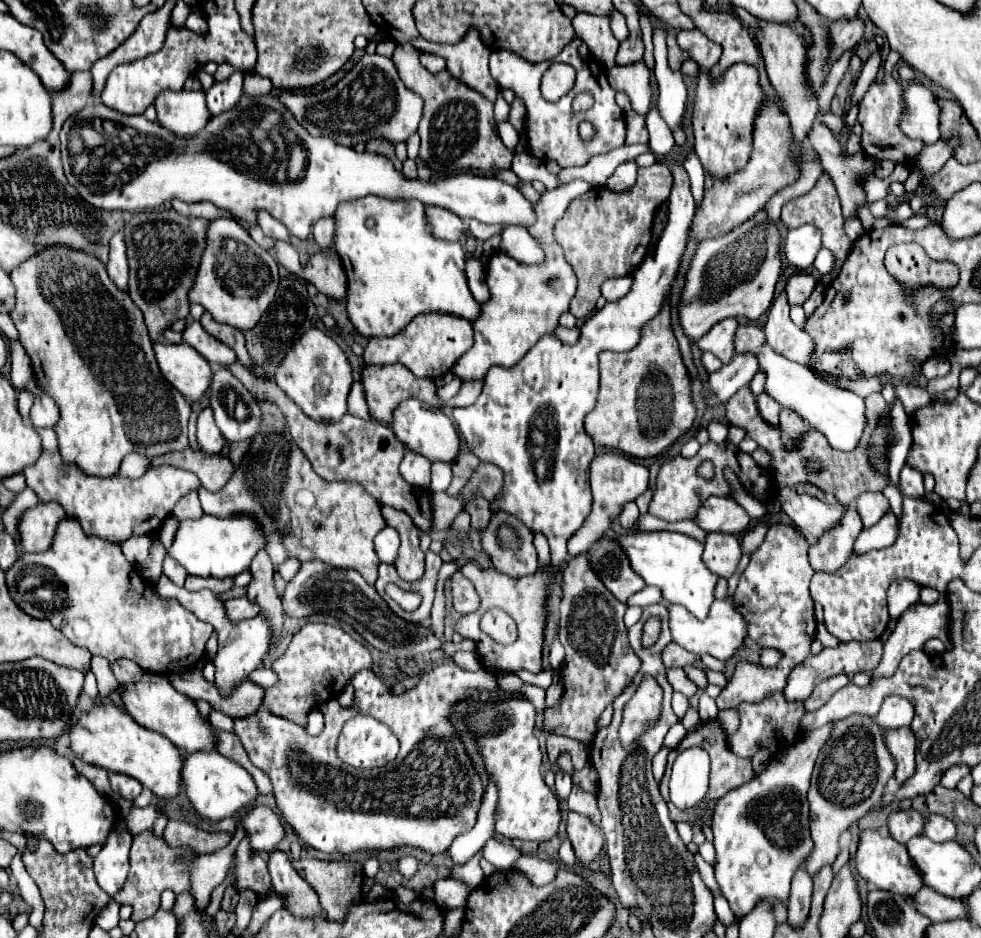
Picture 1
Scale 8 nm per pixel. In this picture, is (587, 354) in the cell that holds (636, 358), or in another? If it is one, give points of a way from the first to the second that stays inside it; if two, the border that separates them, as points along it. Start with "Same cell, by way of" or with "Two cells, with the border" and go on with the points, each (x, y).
Two cells, with the border (599, 395), (599, 355), (601, 351), (623, 352), (631, 350), (634, 348), (634, 344), (639, 342), (641, 327), (644, 327), (645, 323), (650, 321)

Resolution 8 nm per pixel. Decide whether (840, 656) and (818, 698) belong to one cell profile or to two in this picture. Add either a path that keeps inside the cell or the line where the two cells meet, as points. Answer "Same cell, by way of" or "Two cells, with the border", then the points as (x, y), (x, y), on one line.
Two cells, with the border (803, 703), (811, 696), (815, 687), (825, 679), (840, 674), (848, 675), (851, 679)

